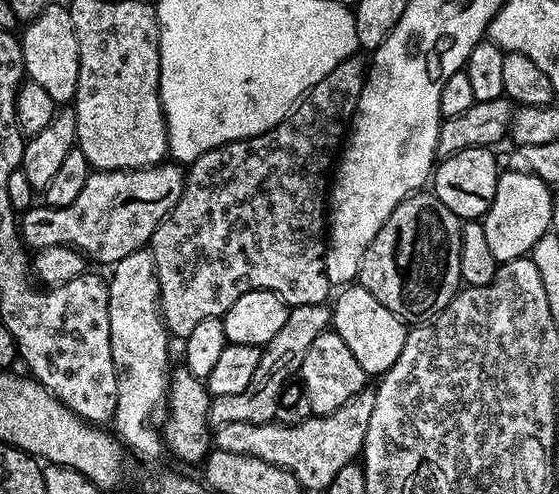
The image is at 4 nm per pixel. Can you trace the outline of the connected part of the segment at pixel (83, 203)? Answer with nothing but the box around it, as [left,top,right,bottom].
[22,163,185,266]

